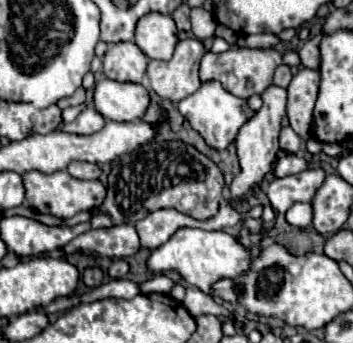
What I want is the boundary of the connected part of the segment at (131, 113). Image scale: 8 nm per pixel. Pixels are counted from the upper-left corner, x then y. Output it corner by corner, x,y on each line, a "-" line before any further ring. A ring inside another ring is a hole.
102,78
96,84
94,106
96,110
114,122
132,122
144,116
150,104
148,90
134,82
116,82

